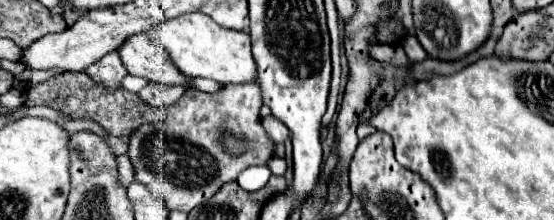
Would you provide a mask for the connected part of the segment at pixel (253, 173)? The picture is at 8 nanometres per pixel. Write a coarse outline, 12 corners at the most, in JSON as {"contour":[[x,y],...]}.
{"contour":[[268,167],[244,169],[236,181],[258,191],[270,179]]}

